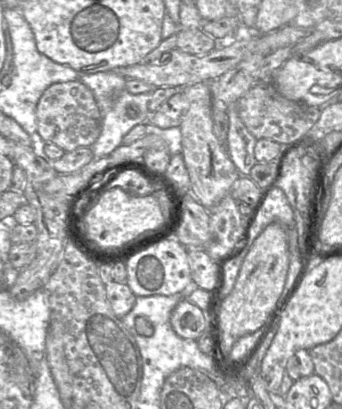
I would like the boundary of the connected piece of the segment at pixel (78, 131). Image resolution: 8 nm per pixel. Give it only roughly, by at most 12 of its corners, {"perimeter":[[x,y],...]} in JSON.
{"perimeter":[[54,83],[36,106],[37,133],[64,151],[102,129],[93,92]]}

